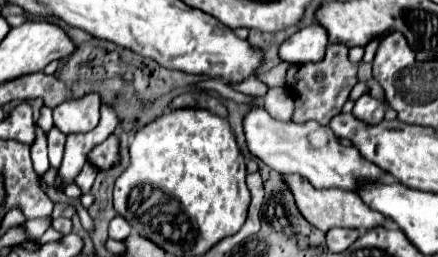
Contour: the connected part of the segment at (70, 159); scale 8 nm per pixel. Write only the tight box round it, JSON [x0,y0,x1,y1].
[57,104,117,192]

